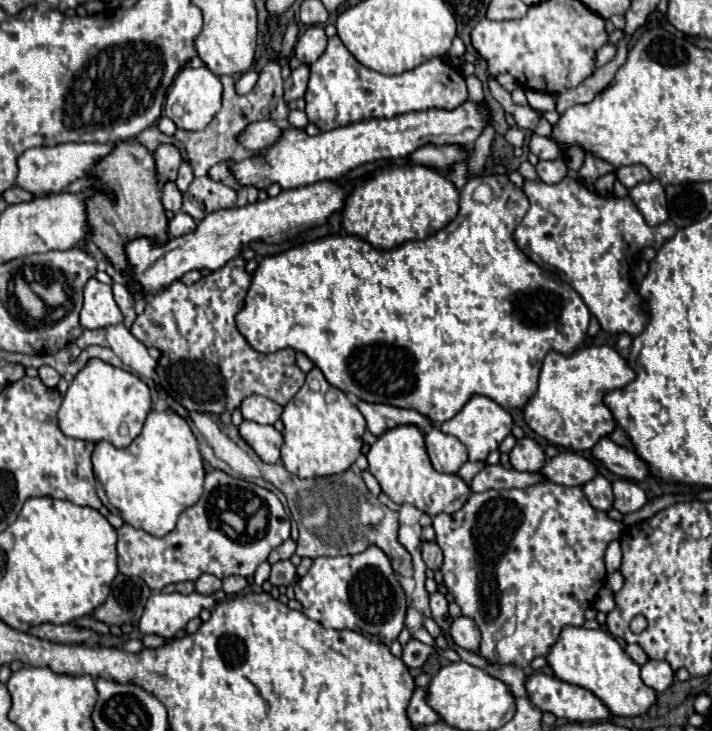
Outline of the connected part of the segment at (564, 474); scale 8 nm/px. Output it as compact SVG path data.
M560 452L556 458L548 460L540 472L548 480L564 486L584 486L598 476L596 464L574 452Z

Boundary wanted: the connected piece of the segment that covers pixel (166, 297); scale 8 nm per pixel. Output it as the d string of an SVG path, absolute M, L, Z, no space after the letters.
M234 258L224 268L200 278L192 286L186 286L182 280L174 280L170 286L150 294L146 300L136 296L138 318L132 324L132 334L144 346L156 346L158 350L162 350L162 358L158 360L156 368L158 380L168 390L168 394L184 408L210 414L222 414L224 410L232 412L250 394L262 394L274 400L276 404L286 406L292 400L292 396L302 388L306 374L296 366L296 352L292 348L284 348L272 354L260 354L240 334L234 318L236 312L240 312L244 306L244 298L250 284L252 274L246 272L246 260Z

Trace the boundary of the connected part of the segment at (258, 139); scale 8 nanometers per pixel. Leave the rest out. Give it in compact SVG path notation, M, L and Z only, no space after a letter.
M256 120L250 122L236 138L248 152L260 152L268 144L276 142L276 136L280 136L280 128L272 120Z

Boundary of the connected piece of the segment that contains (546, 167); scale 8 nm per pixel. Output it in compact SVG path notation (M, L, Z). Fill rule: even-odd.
M556 158L556 160L540 160L536 164L536 174L540 182L544 184L558 184L566 176L566 162Z

